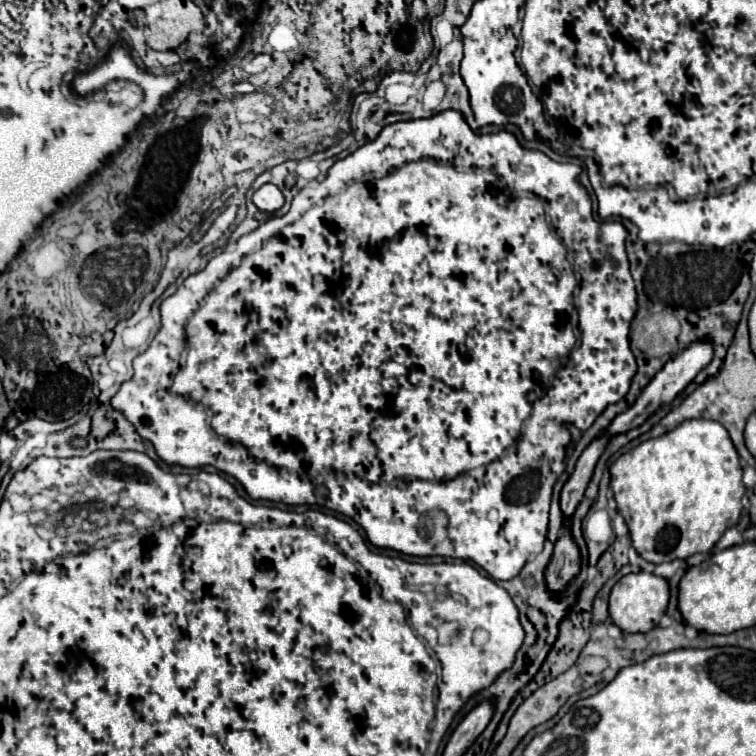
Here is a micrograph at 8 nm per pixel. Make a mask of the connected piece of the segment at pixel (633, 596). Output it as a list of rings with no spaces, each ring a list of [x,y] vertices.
[[[638,572],[638,574],[626,574],[622,576],[612,592],[610,592],[610,602],[608,602],[608,612],[612,622],[626,634],[636,634],[636,632],[650,632],[652,628],[658,626],[660,618],[666,612],[670,598],[668,582],[660,576],[648,574],[648,572]]]

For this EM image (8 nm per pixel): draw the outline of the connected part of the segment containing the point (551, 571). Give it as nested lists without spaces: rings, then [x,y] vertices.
[[[570,536],[558,538],[552,562],[546,570],[546,582],[550,590],[560,592],[580,570],[580,552]]]

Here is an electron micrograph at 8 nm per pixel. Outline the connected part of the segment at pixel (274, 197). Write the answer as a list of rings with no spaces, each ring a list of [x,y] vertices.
[[[264,184],[260,190],[256,190],[256,194],[254,194],[254,204],[256,204],[262,212],[274,212],[274,210],[282,208],[284,196],[282,196],[282,192],[280,192],[274,184]]]

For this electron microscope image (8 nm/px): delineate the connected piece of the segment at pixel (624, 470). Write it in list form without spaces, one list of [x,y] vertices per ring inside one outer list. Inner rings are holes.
[[[684,420],[664,436],[642,442],[610,466],[610,476],[614,500],[630,530],[632,546],[652,564],[672,562],[676,558],[686,560],[692,554],[710,552],[724,530],[736,526],[742,514],[744,484],[740,460],[726,428],[714,420]]]

